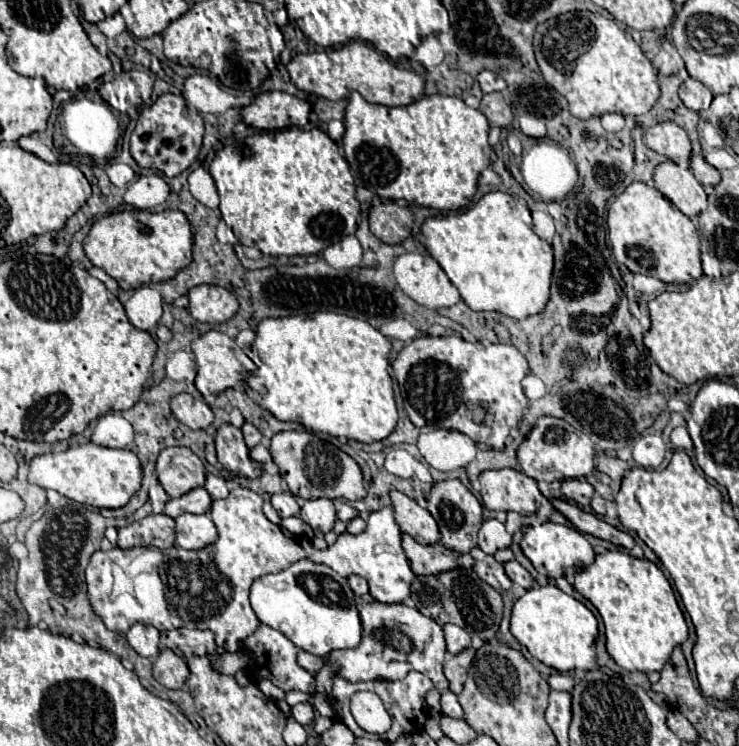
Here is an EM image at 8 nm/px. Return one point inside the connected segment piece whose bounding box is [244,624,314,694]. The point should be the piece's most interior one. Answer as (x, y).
(274, 655)

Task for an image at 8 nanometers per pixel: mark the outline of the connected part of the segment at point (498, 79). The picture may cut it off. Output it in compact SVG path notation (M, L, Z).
M482 70L478 76L476 76L476 80L480 82L480 88L482 88L482 92L484 94L488 94L488 92L502 92L504 88L506 88L506 82L502 80L502 76L498 76L496 72L490 72L490 70Z

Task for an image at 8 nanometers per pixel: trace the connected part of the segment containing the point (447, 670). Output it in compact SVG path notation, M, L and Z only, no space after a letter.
M466 648L466 650L462 650L460 654L450 656L450 658L446 660L446 664L444 664L444 674L446 674L446 678L448 678L448 682L450 682L450 690L452 690L454 694L460 694L460 692L462 692L462 686L464 686L464 680L466 680L466 676L468 676L468 668L470 668L470 664L472 664L474 654L476 654L474 648Z

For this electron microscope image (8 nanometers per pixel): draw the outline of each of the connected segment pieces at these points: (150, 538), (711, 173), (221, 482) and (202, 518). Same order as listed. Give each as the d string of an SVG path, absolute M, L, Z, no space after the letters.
M146 516L140 522L132 522L118 530L118 548L154 546L160 550L174 546L174 520L170 516Z
M692 156L690 170L702 186L716 186L720 182L720 172L714 166L710 166L704 160L704 156Z
M208 474L208 476L206 476L204 488L208 490L208 494L210 494L212 498L226 498L228 492L230 492L226 480L220 478L220 476L214 476L214 474Z
M182 514L176 518L176 546L198 550L218 538L208 514Z

